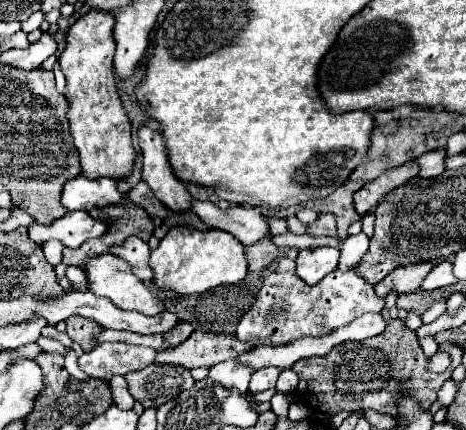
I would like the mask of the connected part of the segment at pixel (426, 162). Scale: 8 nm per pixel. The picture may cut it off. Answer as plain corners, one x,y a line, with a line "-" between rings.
439,148
439,150
433,150
431,154
423,154
419,158
419,176
421,178
431,178
431,176
437,176
445,170
445,158
447,158
447,148

